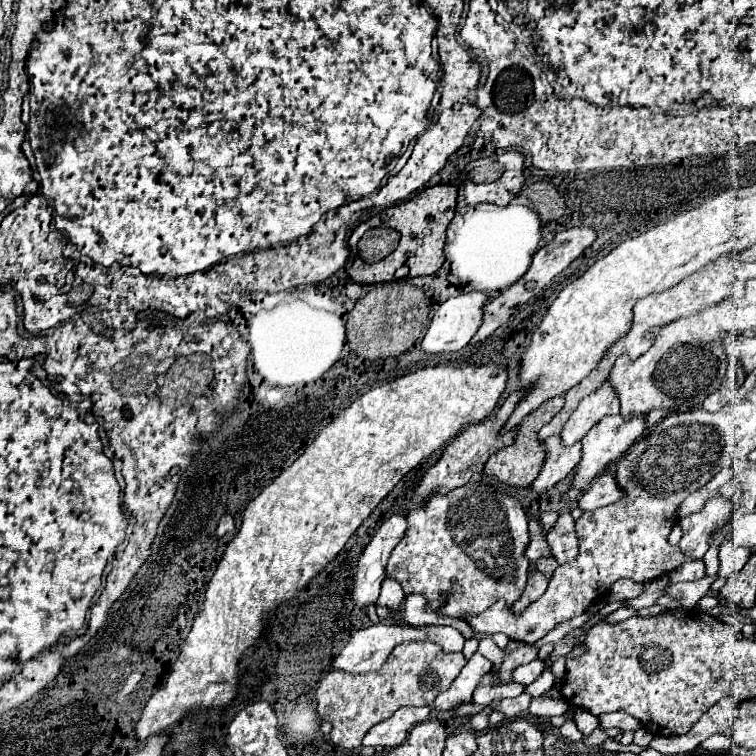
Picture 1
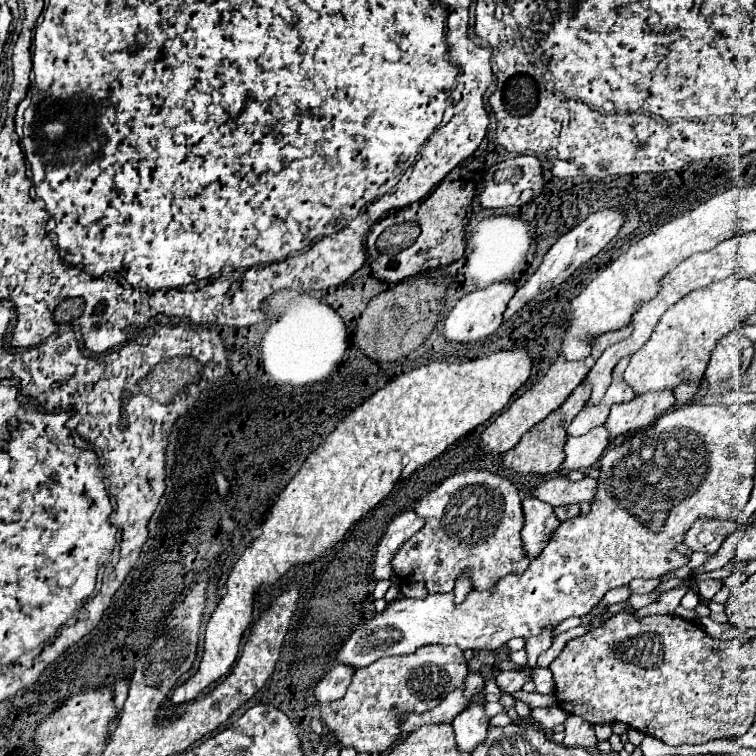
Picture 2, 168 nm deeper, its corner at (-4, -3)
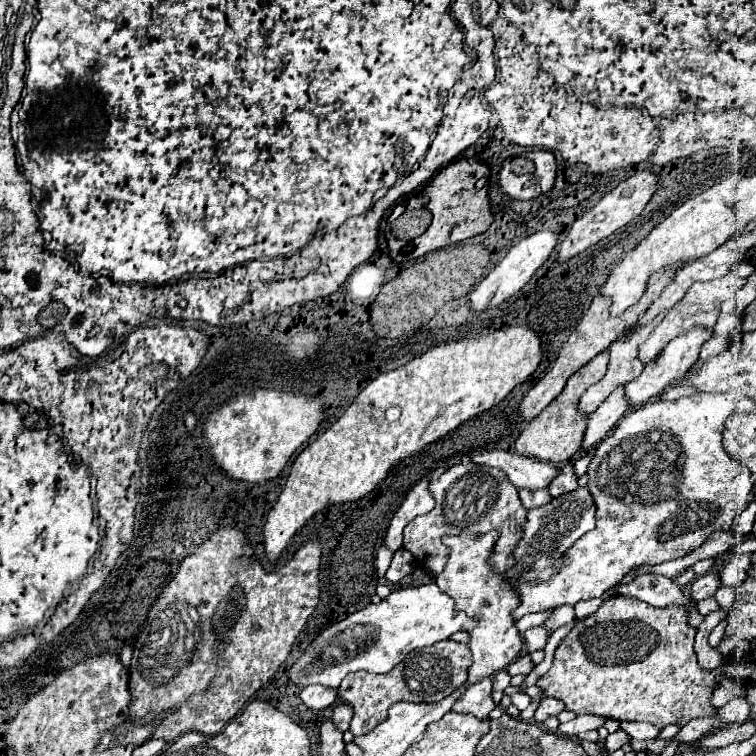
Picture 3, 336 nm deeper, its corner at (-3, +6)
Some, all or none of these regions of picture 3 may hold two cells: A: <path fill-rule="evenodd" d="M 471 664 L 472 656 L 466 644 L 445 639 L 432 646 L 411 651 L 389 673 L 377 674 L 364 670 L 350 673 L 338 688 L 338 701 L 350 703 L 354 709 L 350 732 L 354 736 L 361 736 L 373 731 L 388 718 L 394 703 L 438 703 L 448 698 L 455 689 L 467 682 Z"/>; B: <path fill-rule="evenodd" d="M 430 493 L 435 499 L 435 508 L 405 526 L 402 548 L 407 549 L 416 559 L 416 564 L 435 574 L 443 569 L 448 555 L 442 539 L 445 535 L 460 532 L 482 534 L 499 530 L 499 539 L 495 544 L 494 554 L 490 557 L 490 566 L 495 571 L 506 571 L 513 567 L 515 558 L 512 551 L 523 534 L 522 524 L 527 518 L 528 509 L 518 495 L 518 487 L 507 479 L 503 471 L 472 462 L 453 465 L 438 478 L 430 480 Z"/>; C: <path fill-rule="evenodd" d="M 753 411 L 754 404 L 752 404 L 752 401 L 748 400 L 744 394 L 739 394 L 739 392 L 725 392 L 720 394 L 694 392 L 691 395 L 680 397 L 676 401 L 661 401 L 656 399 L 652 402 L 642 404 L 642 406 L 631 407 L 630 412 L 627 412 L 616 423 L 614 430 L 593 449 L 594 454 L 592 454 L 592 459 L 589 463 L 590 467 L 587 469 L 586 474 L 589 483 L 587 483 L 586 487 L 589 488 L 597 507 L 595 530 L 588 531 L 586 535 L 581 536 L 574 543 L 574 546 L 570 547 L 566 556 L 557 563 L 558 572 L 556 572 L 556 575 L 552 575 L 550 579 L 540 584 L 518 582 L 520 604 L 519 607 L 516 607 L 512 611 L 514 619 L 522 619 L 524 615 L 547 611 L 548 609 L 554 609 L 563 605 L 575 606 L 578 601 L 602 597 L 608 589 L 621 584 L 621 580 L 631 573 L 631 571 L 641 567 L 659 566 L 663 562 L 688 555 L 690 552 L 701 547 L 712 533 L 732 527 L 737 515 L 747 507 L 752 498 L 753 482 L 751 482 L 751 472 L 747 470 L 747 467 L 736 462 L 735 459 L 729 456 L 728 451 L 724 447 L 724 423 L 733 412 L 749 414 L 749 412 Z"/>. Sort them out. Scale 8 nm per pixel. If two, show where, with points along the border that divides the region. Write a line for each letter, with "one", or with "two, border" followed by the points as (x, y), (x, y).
A: one
B: one
C: one

